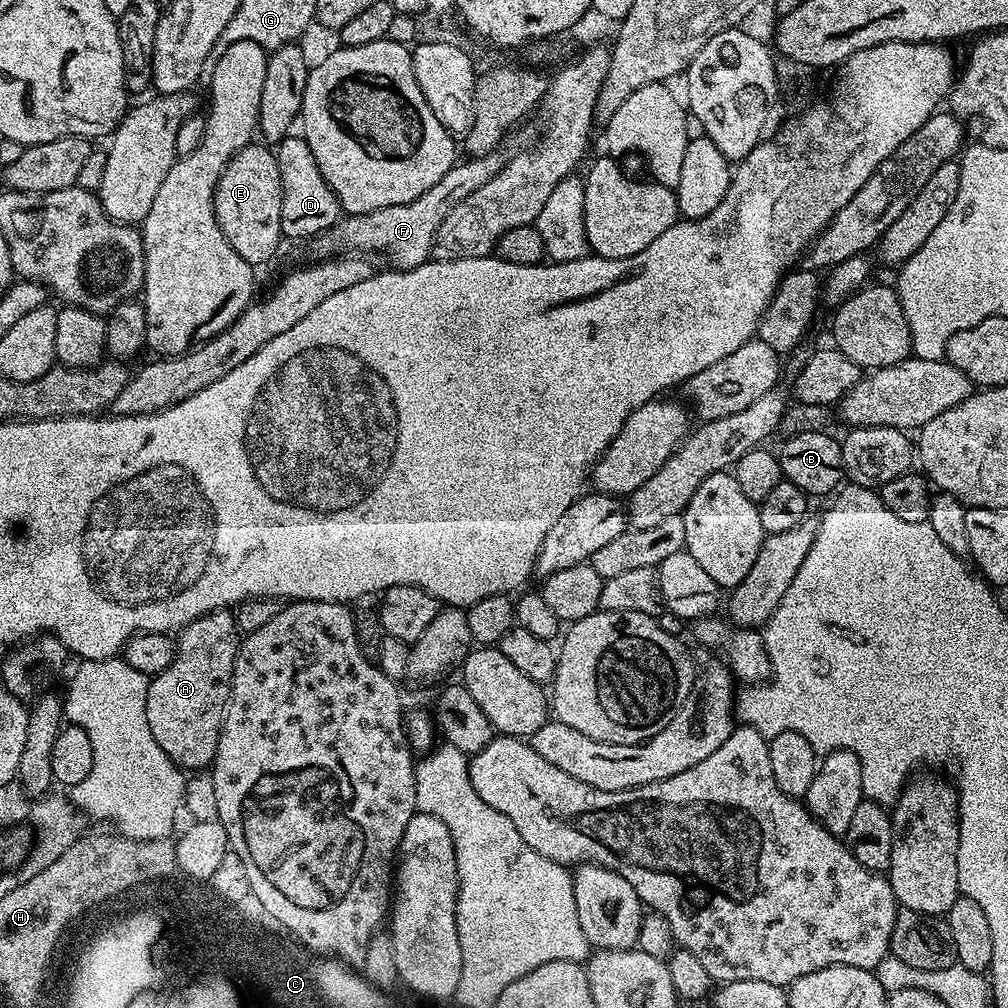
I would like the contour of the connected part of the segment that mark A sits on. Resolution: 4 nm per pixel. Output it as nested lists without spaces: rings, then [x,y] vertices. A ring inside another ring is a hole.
[[[231,611],[206,614],[179,629],[174,640],[176,657],[162,674],[149,679],[146,722],[150,722],[150,734],[181,770],[207,769],[216,756],[241,639]]]

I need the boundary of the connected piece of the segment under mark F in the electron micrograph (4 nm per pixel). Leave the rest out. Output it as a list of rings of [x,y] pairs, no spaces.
[[[493,154],[491,156],[474,156],[465,159],[463,162],[457,162],[452,165],[446,174],[426,194],[418,194],[414,202],[406,202],[402,206],[386,206],[382,210],[374,210],[366,214],[357,216],[345,215],[337,220],[336,224],[326,232],[320,233],[315,237],[317,257],[332,258],[337,254],[373,254],[372,252],[385,252],[392,256],[391,267],[399,270],[401,268],[417,268],[420,264],[428,263],[432,254],[432,243],[436,241],[438,226],[478,186],[486,186],[490,178],[500,168],[501,157]]]

